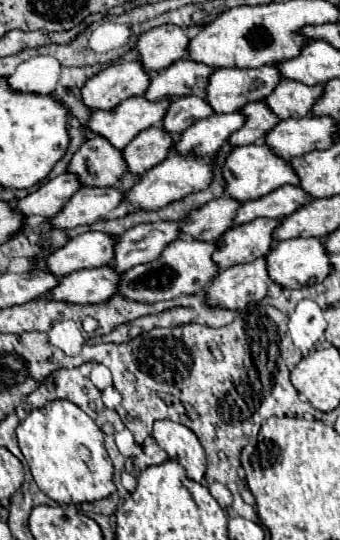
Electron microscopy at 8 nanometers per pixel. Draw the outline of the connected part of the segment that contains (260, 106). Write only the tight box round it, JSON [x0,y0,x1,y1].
[227,103,279,145]

